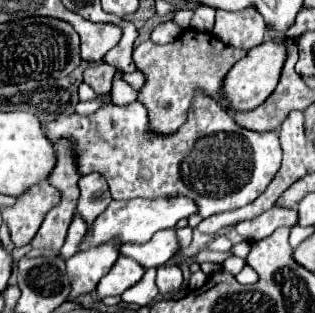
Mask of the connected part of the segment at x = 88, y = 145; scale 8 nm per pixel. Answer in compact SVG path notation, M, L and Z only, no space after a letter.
M209 96L193 100L189 120L173 136L153 136L147 132L147 112L137 102L123 108L101 106L89 116L59 116L45 124L43 130L53 144L61 138L69 140L77 172L101 172L107 178L113 200L189 196L203 218L249 204L265 192L281 168L277 132L261 134L233 124L233 118Z

